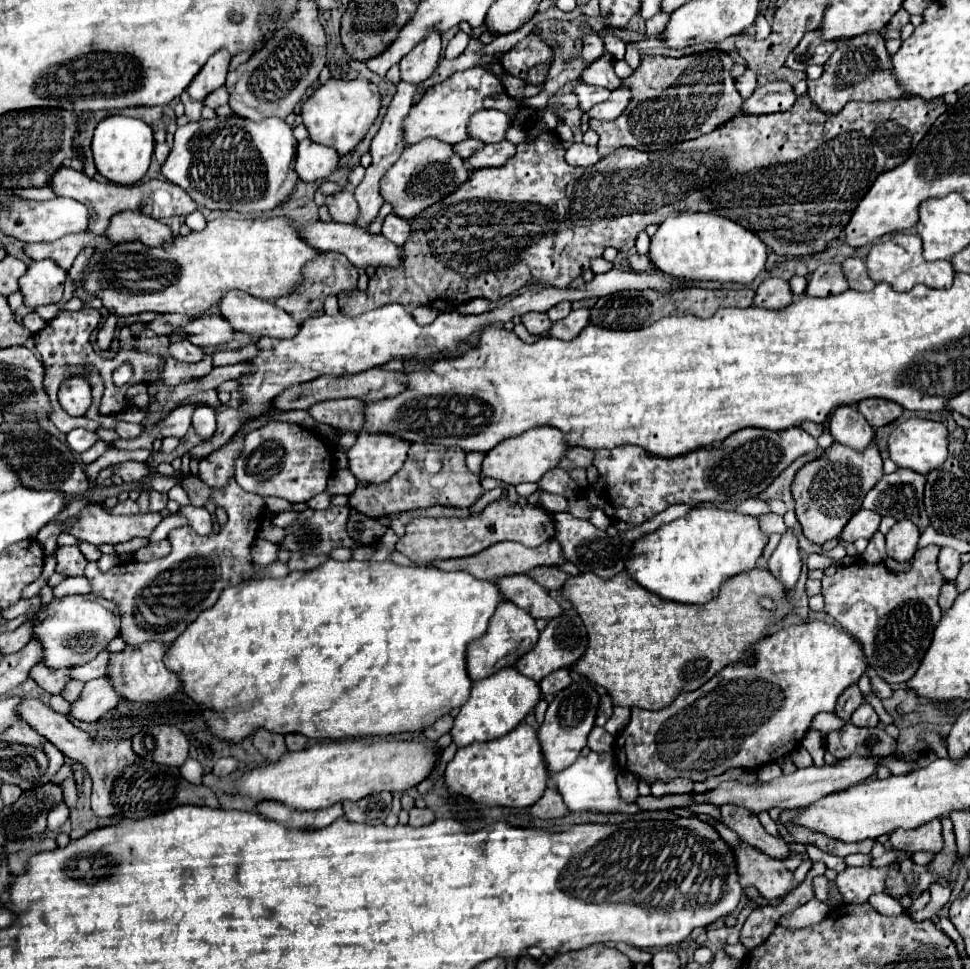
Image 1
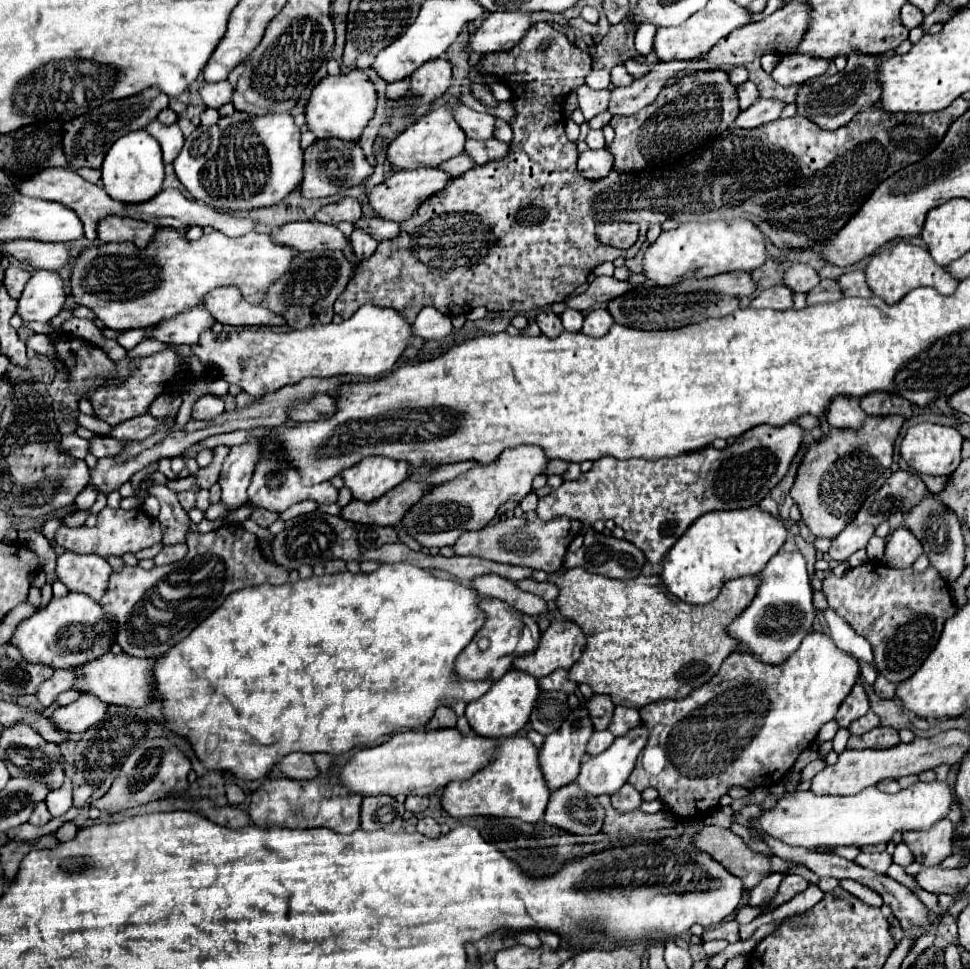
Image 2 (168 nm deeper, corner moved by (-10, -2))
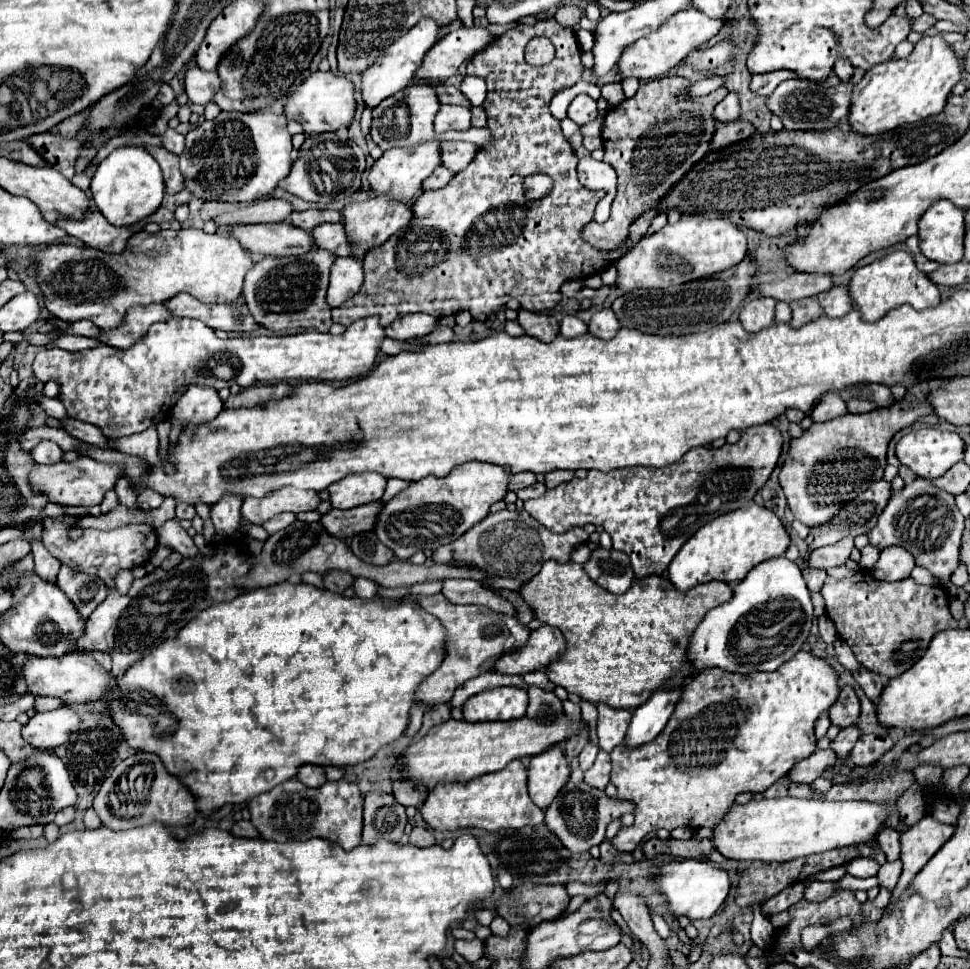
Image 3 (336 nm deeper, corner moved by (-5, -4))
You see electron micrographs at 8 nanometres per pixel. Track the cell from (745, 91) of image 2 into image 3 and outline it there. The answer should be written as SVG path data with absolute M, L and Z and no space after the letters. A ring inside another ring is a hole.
M730 91L722 101L720 105L714 109L714 117L722 123L726 121L734 121L740 117L740 95L738 91Z

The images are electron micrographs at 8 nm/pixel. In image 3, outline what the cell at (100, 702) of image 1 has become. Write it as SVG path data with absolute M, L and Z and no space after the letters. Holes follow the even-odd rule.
M62 705L56 711L48 713L36 713L24 727L22 727L22 737L38 747L60 747L68 741L68 737L78 731L82 717L70 709L68 705Z

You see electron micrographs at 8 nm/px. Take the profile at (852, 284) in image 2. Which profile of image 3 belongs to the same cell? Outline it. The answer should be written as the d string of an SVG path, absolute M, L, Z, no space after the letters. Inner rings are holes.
M834 285L830 291L820 293L818 301L822 301L824 313L828 317L844 317L854 307L850 291L846 285Z

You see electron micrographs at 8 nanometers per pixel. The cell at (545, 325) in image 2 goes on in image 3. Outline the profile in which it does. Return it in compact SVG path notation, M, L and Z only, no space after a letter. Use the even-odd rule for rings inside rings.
M520 309L518 311L518 323L522 325L522 329L528 335L534 335L536 339L540 339L544 343L550 343L560 331L556 319L546 315L546 313L534 313L534 311Z

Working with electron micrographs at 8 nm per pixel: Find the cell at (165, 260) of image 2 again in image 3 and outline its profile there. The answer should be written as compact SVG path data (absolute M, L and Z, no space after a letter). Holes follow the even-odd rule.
M162 229L158 233L136 231L124 253L106 253L94 247L78 245L52 245L36 255L38 261L38 283L44 291L46 309L62 321L88 319L104 331L118 329L130 307L166 303L174 295L186 291L204 303L234 303L242 295L242 281L246 271L250 271L256 261L234 237L226 233L208 235L200 229Z

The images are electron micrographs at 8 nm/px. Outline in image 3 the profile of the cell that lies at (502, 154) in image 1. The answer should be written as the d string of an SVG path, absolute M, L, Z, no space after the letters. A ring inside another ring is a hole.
M446 141L442 145L442 165L446 165L450 171L458 173L470 165L474 155L478 153L478 145L468 141Z

